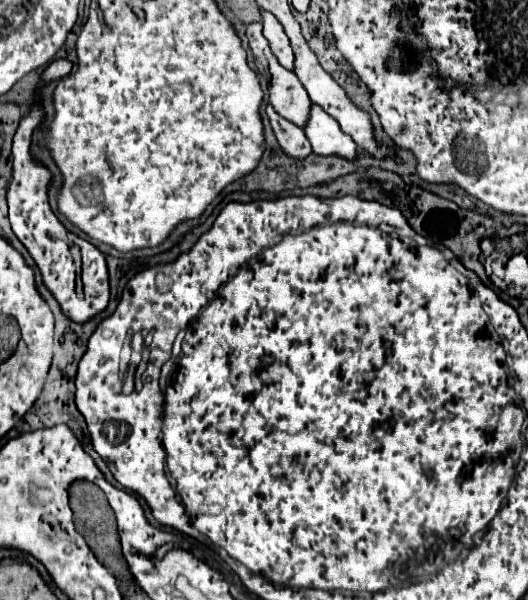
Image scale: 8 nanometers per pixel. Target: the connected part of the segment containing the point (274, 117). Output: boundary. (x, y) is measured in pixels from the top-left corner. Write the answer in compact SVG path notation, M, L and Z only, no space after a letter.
M271 104L265 106L265 112L269 116L271 128L277 136L279 146L293 158L305 158L311 154L311 144L307 142L307 136L303 132L303 128L299 128L297 124L291 124L289 120L285 120L283 116L279 116Z

